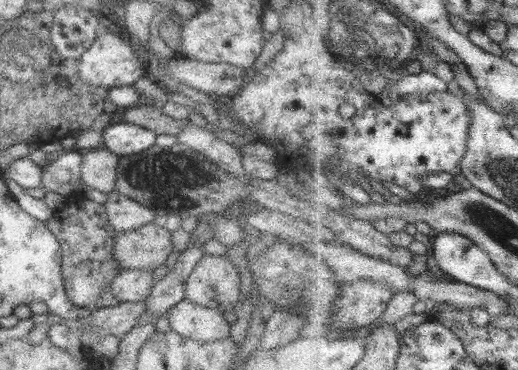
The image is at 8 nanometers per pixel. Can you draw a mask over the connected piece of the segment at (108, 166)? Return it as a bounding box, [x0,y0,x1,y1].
[81,147,119,194]

